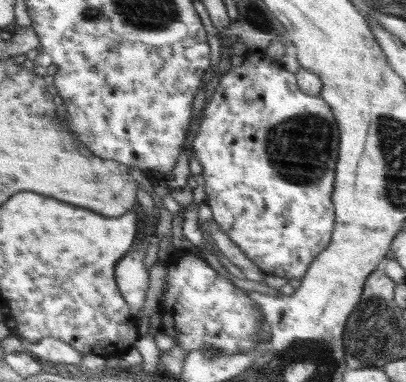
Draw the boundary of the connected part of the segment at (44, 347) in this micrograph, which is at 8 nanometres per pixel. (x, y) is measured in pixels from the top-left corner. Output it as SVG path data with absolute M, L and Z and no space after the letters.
M17 336L25 352L45 362L67 362L67 364L79 364L84 354L69 347L61 340L47 337L39 342L30 342L21 336Z

